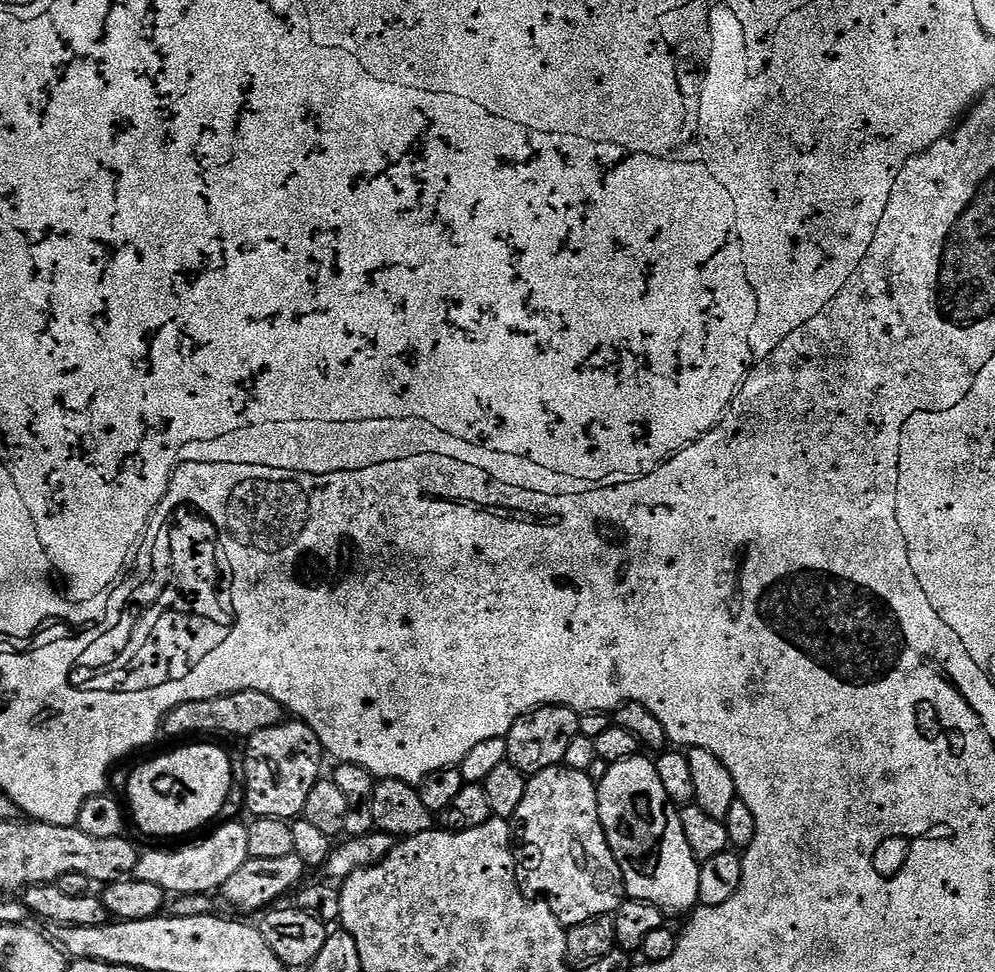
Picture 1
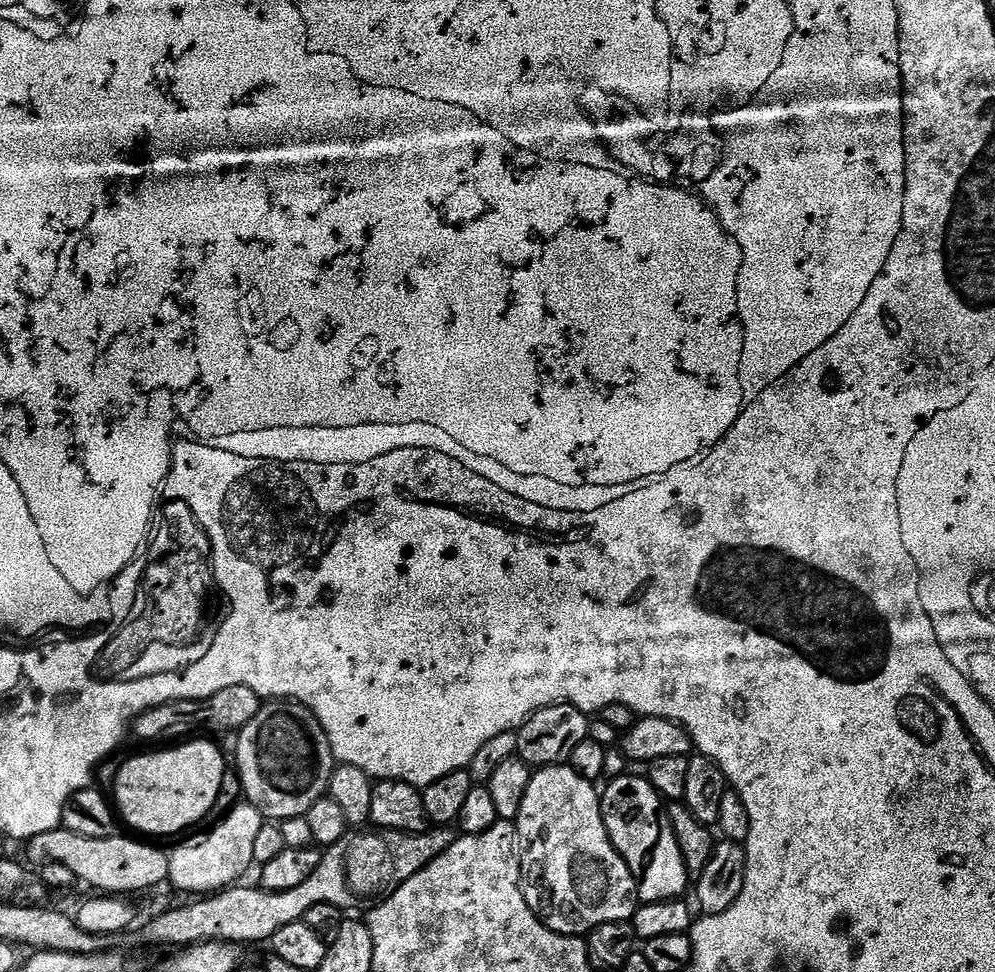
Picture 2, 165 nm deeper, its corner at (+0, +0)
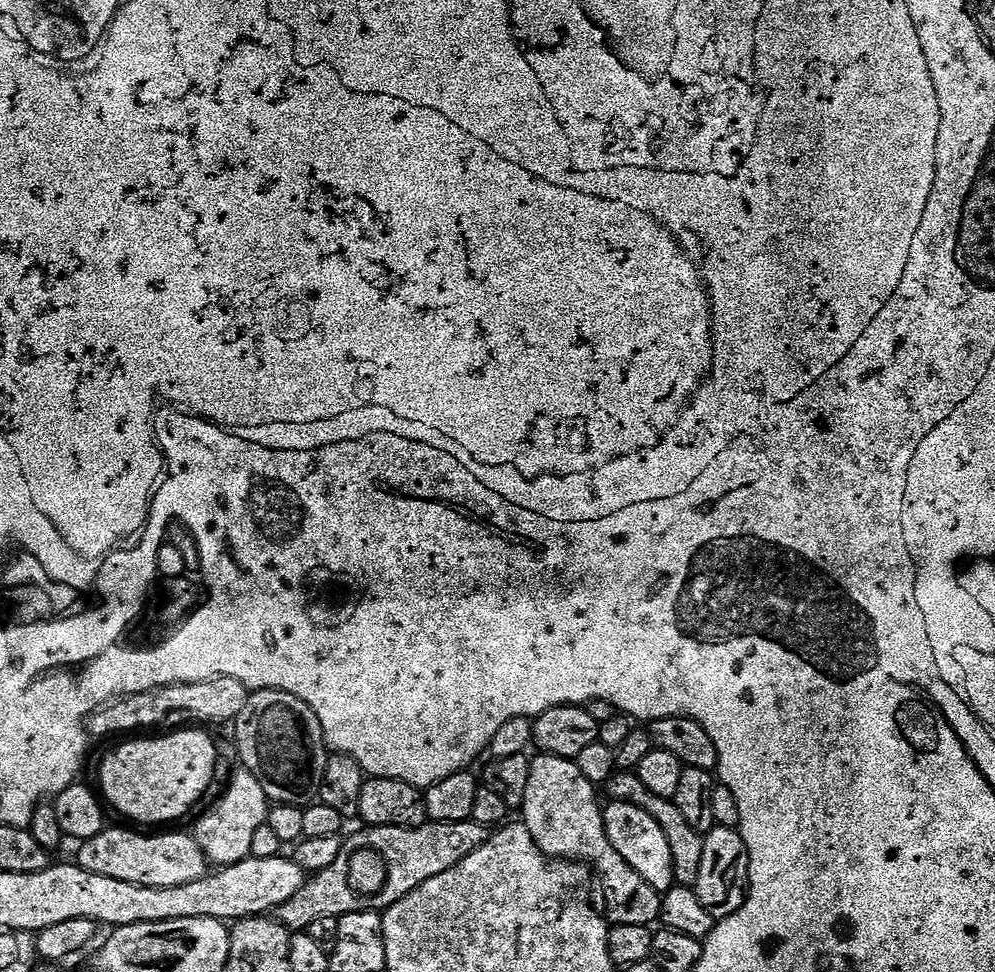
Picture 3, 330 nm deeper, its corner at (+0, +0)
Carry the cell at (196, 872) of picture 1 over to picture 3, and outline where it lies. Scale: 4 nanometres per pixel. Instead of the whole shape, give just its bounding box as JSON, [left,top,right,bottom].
[194,770,270,866]

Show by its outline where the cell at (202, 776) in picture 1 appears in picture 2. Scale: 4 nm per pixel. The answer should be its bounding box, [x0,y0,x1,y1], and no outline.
[114,740,224,837]

